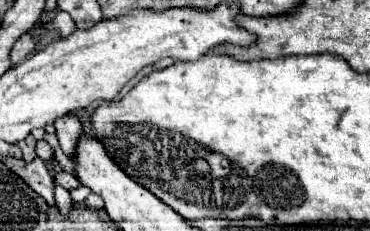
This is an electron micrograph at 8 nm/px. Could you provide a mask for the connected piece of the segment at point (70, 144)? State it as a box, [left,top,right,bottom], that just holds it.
[54,114,82,156]

